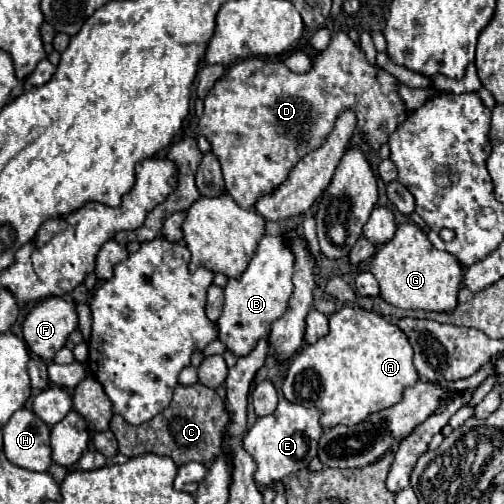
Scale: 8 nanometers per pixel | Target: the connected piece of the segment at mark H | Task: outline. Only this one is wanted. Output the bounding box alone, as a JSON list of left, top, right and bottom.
[3,410,51,472]

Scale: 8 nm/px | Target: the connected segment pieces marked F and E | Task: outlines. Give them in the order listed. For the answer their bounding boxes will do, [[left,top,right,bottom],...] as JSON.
[[23,296,77,360],[243,398,323,486]]

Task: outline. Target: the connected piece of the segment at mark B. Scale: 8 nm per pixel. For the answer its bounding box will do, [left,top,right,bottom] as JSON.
[217,234,293,356]

